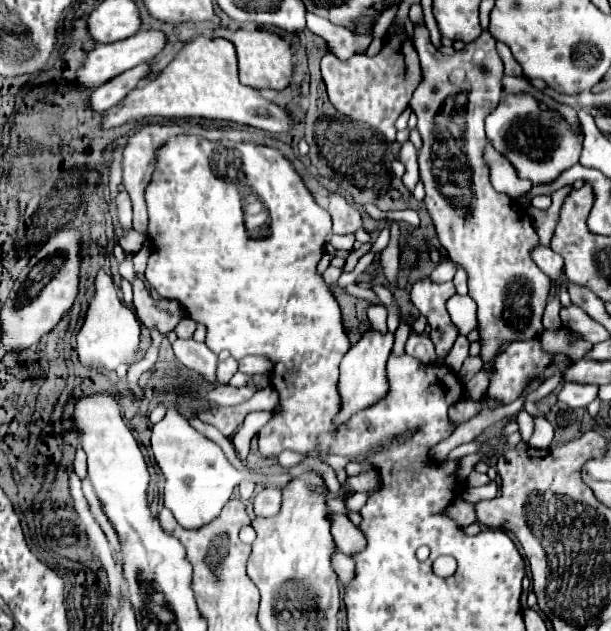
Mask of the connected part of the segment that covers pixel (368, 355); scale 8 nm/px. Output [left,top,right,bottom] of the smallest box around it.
[335,328,395,422]

